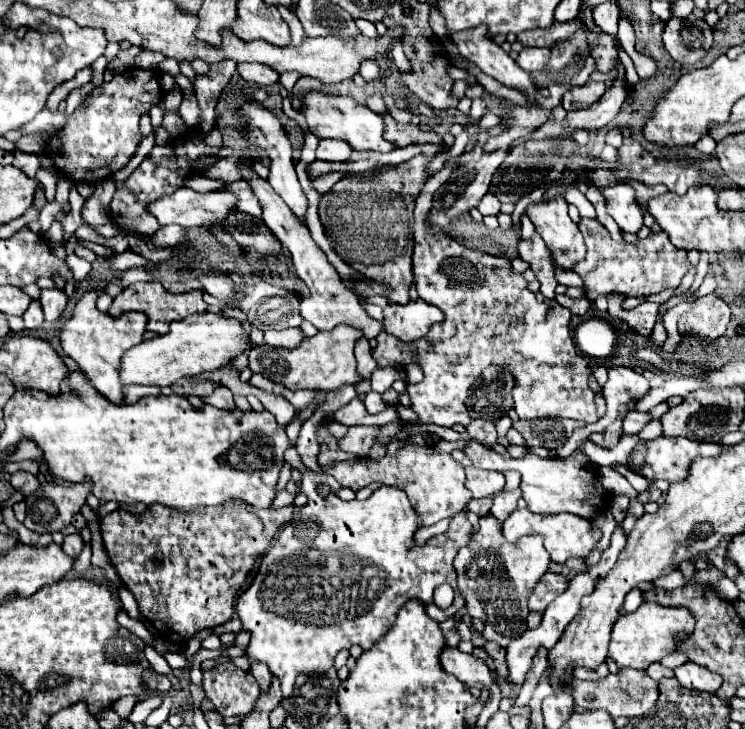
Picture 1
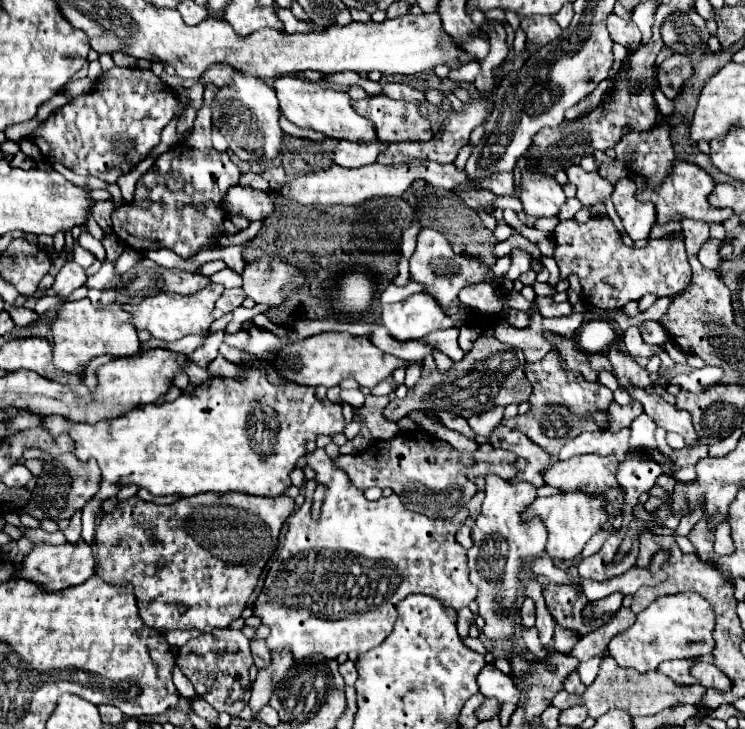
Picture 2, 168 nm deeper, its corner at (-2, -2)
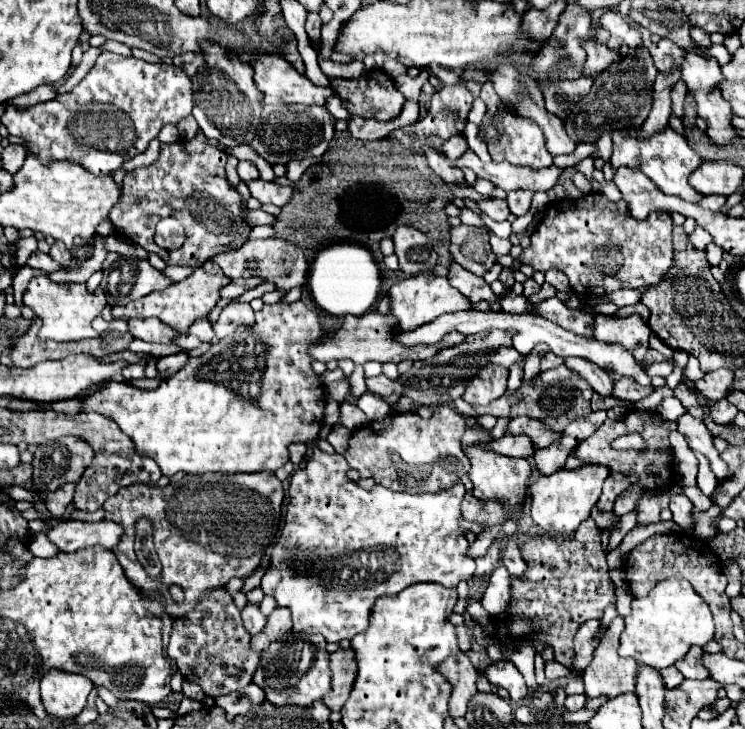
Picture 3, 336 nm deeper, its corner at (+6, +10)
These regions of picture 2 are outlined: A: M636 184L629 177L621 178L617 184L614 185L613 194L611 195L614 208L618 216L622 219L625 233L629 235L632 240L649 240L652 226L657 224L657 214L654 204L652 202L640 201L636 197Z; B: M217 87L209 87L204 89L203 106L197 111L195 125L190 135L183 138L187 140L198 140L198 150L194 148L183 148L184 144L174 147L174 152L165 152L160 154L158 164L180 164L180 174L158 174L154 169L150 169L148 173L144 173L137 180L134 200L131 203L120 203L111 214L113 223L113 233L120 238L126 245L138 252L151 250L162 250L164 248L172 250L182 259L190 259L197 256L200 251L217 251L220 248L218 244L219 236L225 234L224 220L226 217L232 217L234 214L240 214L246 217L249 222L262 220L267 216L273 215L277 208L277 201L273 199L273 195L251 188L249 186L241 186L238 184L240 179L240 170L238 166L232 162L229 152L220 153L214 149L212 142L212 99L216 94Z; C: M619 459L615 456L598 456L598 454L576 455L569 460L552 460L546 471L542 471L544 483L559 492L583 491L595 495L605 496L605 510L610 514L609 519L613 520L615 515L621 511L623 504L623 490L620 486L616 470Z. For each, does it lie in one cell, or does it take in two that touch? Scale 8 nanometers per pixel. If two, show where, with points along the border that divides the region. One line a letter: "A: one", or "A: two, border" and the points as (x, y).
A: one
B: two, border (238, 185), (233, 185), (224, 195), (224, 211), (227, 216)
C: one

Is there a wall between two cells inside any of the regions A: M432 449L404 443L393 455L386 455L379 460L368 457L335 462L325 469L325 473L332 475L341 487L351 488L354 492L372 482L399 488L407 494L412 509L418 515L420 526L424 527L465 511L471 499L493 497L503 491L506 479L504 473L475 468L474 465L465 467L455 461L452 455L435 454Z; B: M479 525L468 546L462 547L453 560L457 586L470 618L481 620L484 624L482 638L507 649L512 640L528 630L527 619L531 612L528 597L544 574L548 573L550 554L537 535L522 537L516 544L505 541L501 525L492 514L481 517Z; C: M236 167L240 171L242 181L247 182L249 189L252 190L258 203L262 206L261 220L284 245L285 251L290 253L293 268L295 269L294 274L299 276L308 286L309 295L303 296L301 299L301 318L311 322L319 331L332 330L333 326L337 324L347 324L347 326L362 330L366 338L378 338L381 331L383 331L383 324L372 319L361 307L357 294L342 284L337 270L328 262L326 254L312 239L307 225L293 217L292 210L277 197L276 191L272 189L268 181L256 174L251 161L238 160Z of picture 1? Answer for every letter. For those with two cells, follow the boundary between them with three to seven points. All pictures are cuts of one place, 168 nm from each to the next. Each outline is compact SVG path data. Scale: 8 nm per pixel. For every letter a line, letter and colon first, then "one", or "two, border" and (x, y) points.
A: two, border (465, 467), (464, 485), (473, 498)
B: one
C: one

